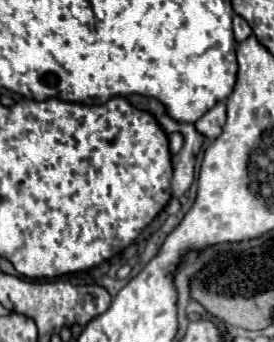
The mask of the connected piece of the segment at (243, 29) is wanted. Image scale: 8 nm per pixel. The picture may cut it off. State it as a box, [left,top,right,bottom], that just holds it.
[233,16,251,42]

